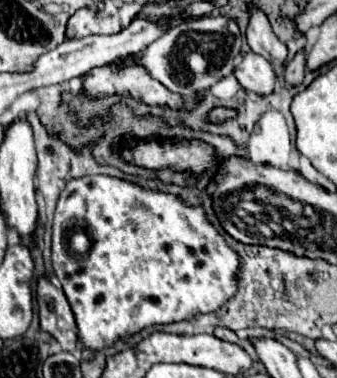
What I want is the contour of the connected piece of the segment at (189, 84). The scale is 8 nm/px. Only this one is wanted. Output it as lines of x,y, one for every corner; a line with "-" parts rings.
205,16
201,20
171,28
165,36
141,52
141,64
151,72
155,80
185,98
205,92
221,78
229,76
233,72
233,60
239,52
241,32
235,20
225,16

